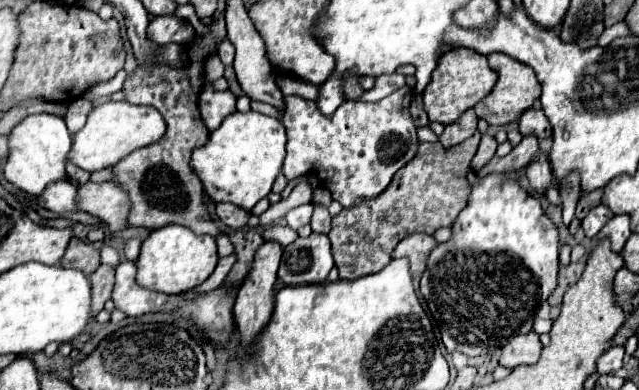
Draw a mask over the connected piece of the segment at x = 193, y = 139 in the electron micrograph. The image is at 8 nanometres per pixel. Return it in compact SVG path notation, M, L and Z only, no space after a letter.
M191 41L185 45L183 59L185 59L185 67L181 69L167 65L163 67L163 71L151 71L151 75L147 75L147 71L137 69L131 77L127 77L123 87L127 93L127 101L137 105L153 105L167 121L167 133L159 143L153 143L129 153L113 167L113 173L115 173L115 181L123 183L125 191L129 193L131 227L159 229L163 225L177 223L191 229L197 235L219 237L221 235L219 225L211 219L205 205L203 185L189 165L193 149L203 147L209 141L209 129L201 121L201 115L197 109L197 99L201 93L199 75L203 73L205 55L199 51L197 43Z

